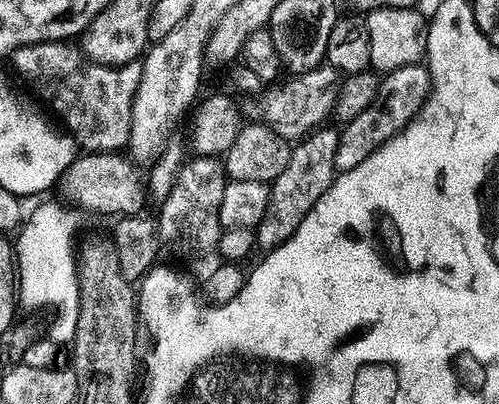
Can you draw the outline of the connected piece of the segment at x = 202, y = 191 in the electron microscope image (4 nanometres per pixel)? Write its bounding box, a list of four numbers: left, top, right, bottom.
[157,157,227,256]

